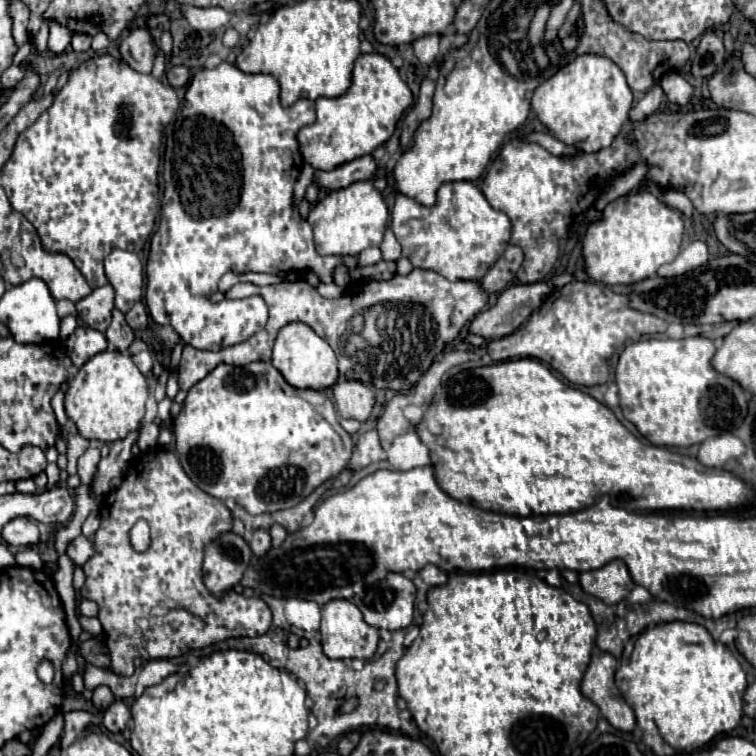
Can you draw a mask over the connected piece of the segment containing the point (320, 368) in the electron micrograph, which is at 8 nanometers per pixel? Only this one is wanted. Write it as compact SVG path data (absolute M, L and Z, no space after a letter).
M292 321L278 331L272 353L272 365L296 389L326 389L332 387L338 379L336 355L332 347L322 337L318 337L306 323L300 321Z

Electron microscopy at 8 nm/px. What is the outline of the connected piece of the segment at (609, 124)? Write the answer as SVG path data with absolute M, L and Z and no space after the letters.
M580 55L546 79L532 97L532 109L556 139L576 145L584 153L610 147L632 109L632 91L616 63L600 55Z

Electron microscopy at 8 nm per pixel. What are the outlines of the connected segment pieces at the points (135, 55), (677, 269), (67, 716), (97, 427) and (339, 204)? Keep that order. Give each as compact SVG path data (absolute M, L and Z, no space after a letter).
M146 27L130 31L120 41L120 55L122 59L140 73L150 73L152 63L156 57L156 43Z
M692 241L686 249L680 251L680 255L674 261L662 265L658 269L658 275L662 275L662 277L684 275L686 271L692 271L694 267L700 267L702 263L706 263L706 259L708 259L708 247L706 247L706 243Z
M66 711L64 713L64 733L60 739L60 747L66 749L70 743L74 743L86 727L100 725L102 719L98 715L92 715L90 711Z
M102 351L86 361L70 379L64 407L66 415L76 423L82 437L112 443L138 429L140 421L144 419L146 399L146 377L136 367L132 355L124 355L120 351Z
M358 181L346 189L330 191L308 213L314 229L314 245L320 255L358 255L366 247L380 245L388 227L390 212L380 191L372 181Z

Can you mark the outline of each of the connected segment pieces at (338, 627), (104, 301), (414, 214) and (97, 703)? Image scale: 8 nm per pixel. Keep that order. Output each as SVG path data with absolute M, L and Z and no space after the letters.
M346 599L330 601L322 607L322 625L320 625L320 641L324 647L324 653L330 659L370 659L376 653L380 635L376 627L370 627L364 619L358 607Z
M112 285L96 287L88 297L84 297L84 299L80 299L76 303L78 317L88 327L94 327L94 329L98 329L102 333L110 325L112 309L114 309L114 289L112 289Z
M454 181L444 183L438 189L436 203L432 207L426 207L398 193L392 209L392 231L398 243L402 245L402 255L408 257L414 267L438 271L442 277L450 281L480 281L508 247L510 219L502 211L492 209L482 191L478 191L478 187L472 181Z
M100 685L94 689L94 695L92 695L92 703L98 711L106 711L106 707L114 701L114 695L112 691L106 687L106 685Z

